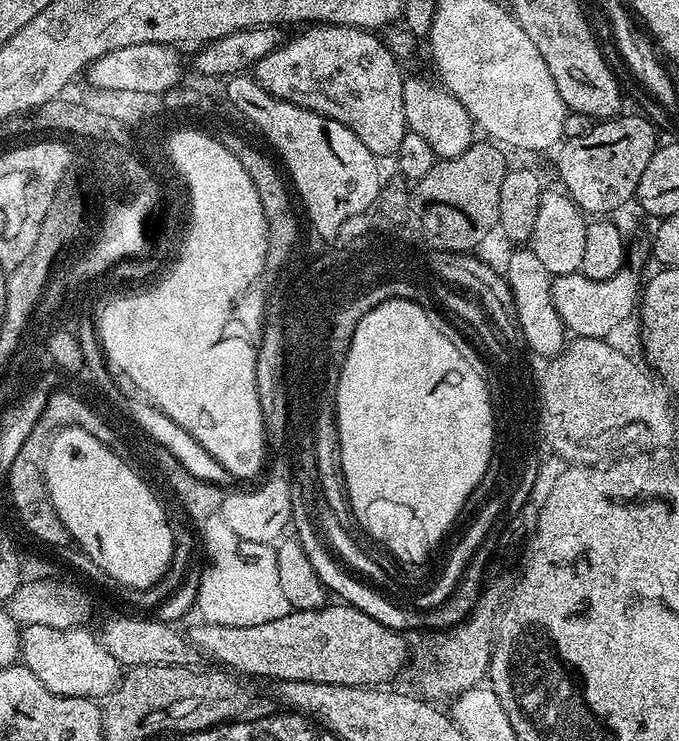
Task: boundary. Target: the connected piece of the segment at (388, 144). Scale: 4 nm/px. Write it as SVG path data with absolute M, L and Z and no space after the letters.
M314 24L297 32L293 40L285 39L267 58L269 94L342 122L373 156L391 157L408 131L406 110L402 110L406 76L400 73L401 61L372 30Z

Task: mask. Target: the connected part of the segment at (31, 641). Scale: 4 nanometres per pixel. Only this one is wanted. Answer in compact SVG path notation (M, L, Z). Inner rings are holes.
M27 625L20 633L20 660L50 690L59 696L81 696L87 700L112 693L122 679L122 665L106 650L97 633L87 627L55 628Z

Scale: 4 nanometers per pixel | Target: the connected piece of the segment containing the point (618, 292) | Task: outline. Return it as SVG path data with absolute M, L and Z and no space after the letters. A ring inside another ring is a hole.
M631 266L618 270L608 280L595 280L578 271L574 274L557 276L552 282L552 297L554 310L562 318L565 329L573 337L598 338L599 340L611 337L615 328L620 328L628 319L633 319L638 308L638 301L642 295L642 276Z

